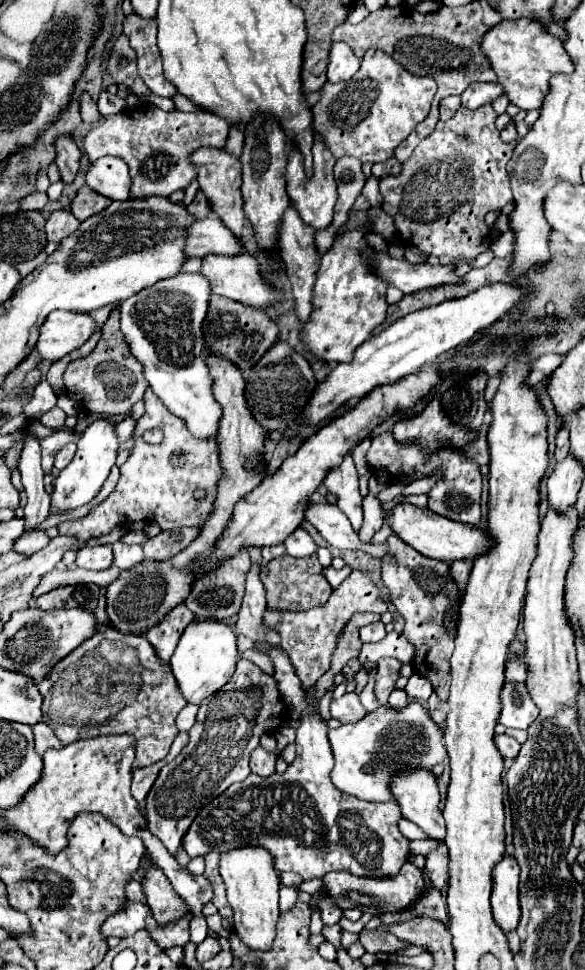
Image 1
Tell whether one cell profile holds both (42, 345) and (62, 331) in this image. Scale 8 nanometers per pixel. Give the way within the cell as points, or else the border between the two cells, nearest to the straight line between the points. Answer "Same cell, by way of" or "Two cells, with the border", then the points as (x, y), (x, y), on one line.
Same cell, by way of (62, 343)

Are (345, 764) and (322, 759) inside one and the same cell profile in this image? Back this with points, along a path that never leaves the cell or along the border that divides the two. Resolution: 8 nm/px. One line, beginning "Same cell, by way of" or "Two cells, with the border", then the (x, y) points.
Two cells, with the border (329, 730), (328, 738), (335, 762), (330, 778), (334, 786), (346, 794), (360, 798), (360, 800), (367, 800), (368, 802), (386, 801)

